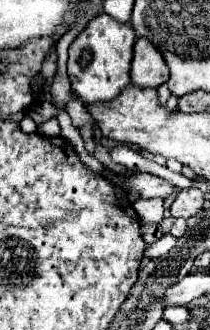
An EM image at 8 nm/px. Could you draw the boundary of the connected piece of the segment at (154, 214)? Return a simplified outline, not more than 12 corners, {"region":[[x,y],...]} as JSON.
{"region":[[137,198],[135,212],[143,222],[163,220],[161,198]]}

